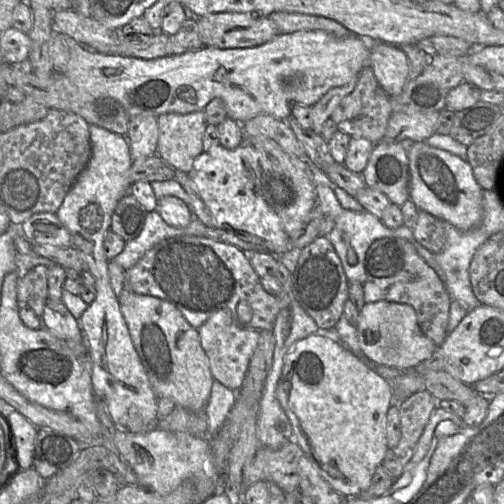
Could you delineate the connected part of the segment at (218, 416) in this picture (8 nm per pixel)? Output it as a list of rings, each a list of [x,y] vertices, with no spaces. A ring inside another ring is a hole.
[[[214,381],[210,399],[204,408],[210,435],[215,435],[221,430],[236,401],[236,391],[227,388],[218,381]]]

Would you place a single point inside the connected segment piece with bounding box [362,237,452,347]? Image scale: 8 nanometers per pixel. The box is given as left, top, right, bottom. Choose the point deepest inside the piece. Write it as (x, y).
(395, 272)

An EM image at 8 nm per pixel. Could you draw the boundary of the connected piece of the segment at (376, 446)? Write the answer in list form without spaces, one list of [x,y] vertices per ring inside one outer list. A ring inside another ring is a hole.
[[[314,334],[297,341],[286,354],[277,397],[291,422],[293,441],[316,465],[322,477],[347,498],[363,494],[389,449],[386,416],[395,400],[390,380],[378,375],[344,345]]]

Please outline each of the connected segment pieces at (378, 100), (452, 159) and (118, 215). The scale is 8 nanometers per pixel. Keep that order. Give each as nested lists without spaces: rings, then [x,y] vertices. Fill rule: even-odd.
[[[370,66],[361,71],[353,92],[341,100],[331,115],[339,132],[348,134],[351,138],[367,139],[374,144],[383,139],[391,116],[390,97],[379,85]]]
[[[425,141],[413,142],[407,152],[409,159],[409,199],[419,210],[448,221],[467,231],[477,227],[483,217],[483,188],[474,177],[466,159],[448,151],[429,146]]]
[[[130,194],[121,198],[111,216],[110,231],[120,235],[124,240],[135,239],[142,231],[147,211]]]

